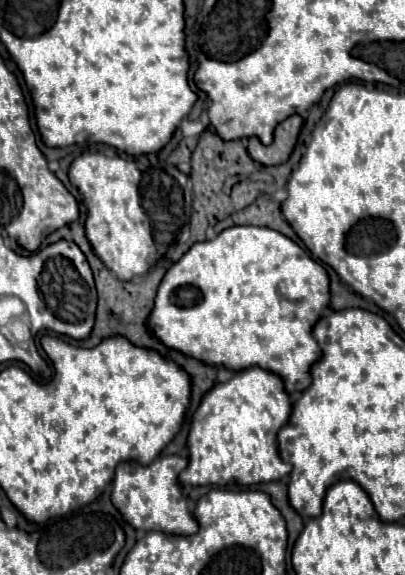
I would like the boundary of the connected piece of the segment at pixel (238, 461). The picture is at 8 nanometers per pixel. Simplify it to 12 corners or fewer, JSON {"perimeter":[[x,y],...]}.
{"perimeter":[[254,366],[202,398],[180,482],[284,478],[284,380]]}

